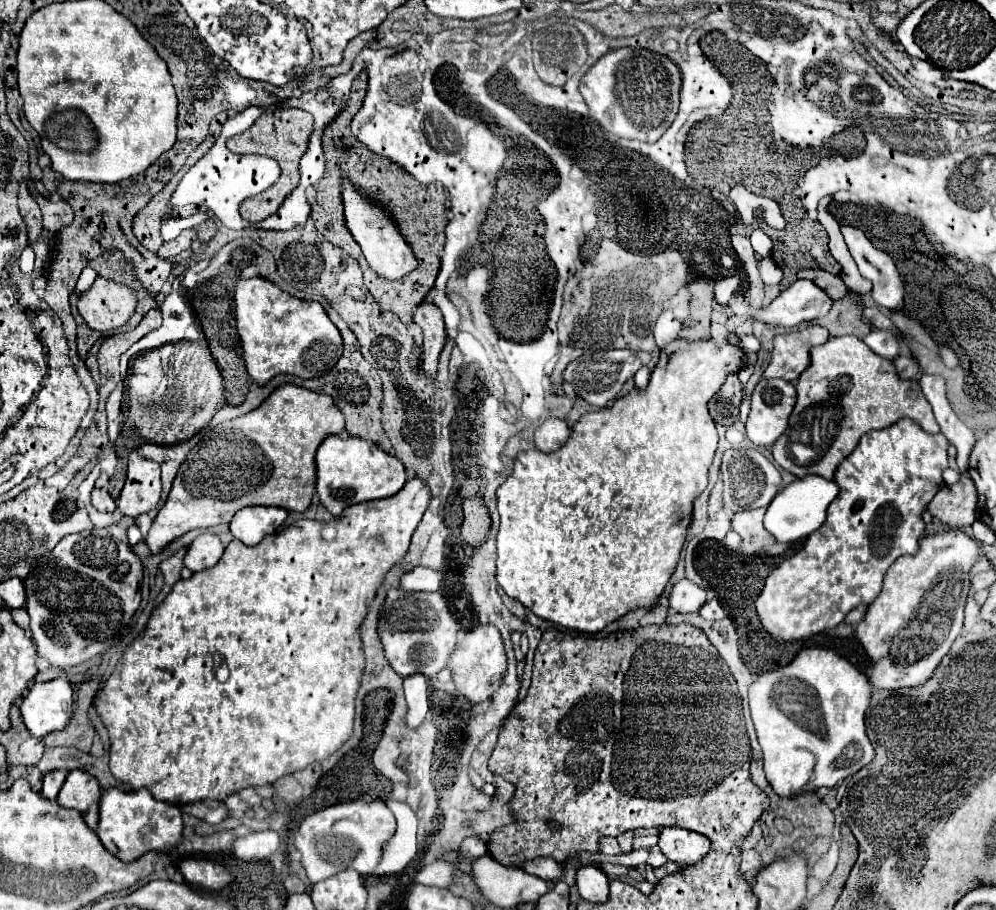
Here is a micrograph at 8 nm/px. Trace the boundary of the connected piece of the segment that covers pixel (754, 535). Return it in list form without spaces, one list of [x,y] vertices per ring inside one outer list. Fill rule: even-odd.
[[[761,510],[751,512],[737,512],[733,516],[733,530],[741,536],[741,552],[745,556],[761,556],[767,546],[775,544],[775,538],[769,536],[769,532],[763,528],[763,514]]]

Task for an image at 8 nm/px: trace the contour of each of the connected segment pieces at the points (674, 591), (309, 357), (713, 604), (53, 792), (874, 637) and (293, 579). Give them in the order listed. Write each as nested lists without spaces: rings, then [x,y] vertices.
[[[687,578],[679,580],[673,584],[669,592],[669,608],[675,612],[687,614],[687,612],[697,612],[697,608],[707,600],[707,592],[699,588],[697,584],[689,582]]]
[[[265,278],[239,280],[235,286],[235,320],[243,346],[245,366],[257,384],[273,376],[295,374],[299,378],[317,378],[327,374],[343,354],[343,340],[319,302],[305,302],[281,292]]]
[[[717,598],[713,600],[707,600],[701,608],[699,608],[699,614],[705,618],[705,620],[721,620],[725,616],[721,604],[717,602]]]
[[[55,770],[55,772],[49,772],[49,774],[45,774],[45,778],[43,778],[43,796],[47,798],[47,800],[57,800],[57,794],[59,794],[59,790],[61,790],[61,786],[63,786],[63,782],[65,782],[65,776],[67,776],[67,772],[65,770]]]
[[[949,530],[925,536],[917,554],[897,558],[887,570],[881,594],[869,604],[865,618],[857,624],[857,638],[873,662],[867,674],[875,688],[913,688],[935,672],[963,628],[969,570],[977,558],[977,544],[961,530]]]
[[[413,478],[393,498],[353,504],[347,510],[343,510],[343,514],[335,520],[297,520],[281,532],[265,536],[263,542],[253,548],[245,546],[239,540],[233,540],[229,542],[225,554],[213,568],[205,572],[195,572],[187,580],[179,580],[167,594],[167,598],[159,604],[159,608],[151,612],[147,626],[127,646],[111,678],[103,684],[103,688],[97,692],[93,700],[95,710],[111,738],[111,774],[119,782],[129,784],[135,790],[149,790],[155,800],[171,804],[191,804],[209,798],[223,802],[227,796],[243,788],[273,784],[281,776],[299,772],[315,760],[325,760],[331,754],[335,754],[353,734],[355,696],[365,670],[361,624],[377,596],[377,590],[385,580],[385,574],[407,554],[411,534],[421,522],[421,516],[429,506],[429,498],[429,488],[419,478]]]

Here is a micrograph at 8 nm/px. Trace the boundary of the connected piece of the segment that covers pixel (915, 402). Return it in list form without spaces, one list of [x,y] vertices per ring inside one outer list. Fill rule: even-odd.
[[[857,336],[829,338],[825,344],[811,348],[811,364],[799,376],[795,388],[797,404],[789,418],[789,428],[773,444],[771,452],[775,462],[797,478],[819,474],[831,480],[837,464],[857,446],[863,434],[887,428],[905,416],[919,422],[931,434],[939,432],[939,424],[933,416],[931,404],[921,392],[919,382],[899,378],[893,362],[869,350],[869,346],[865,346],[865,342]],[[831,382],[835,382],[835,386]],[[793,442],[811,446],[817,452],[819,460],[811,462],[809,466],[795,464],[789,456],[789,446]]]

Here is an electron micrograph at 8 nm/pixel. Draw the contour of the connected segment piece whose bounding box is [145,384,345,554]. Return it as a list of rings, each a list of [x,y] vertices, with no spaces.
[[[283,384],[273,390],[273,394],[255,410],[235,420],[229,420],[213,430],[209,430],[187,454],[185,464],[181,464],[173,488],[165,506],[159,510],[145,542],[151,552],[161,552],[171,540],[183,536],[195,528],[209,528],[227,524],[239,508],[263,504],[279,506],[285,510],[305,512],[311,504],[315,492],[315,452],[319,444],[345,428],[345,416],[335,406],[333,398],[305,390],[295,384]]]

